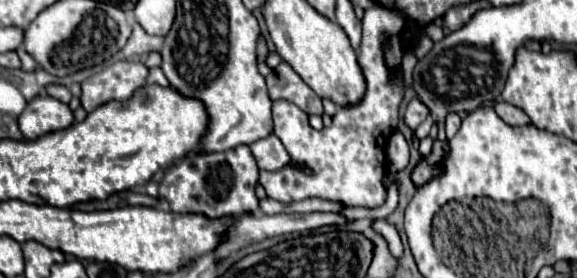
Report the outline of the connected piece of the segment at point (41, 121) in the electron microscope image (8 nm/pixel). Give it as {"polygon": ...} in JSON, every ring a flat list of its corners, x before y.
{"polygon":[[35,97,27,103,17,121,25,139,37,139,39,135,67,129,73,123,73,113,69,105,59,103,57,99]]}

